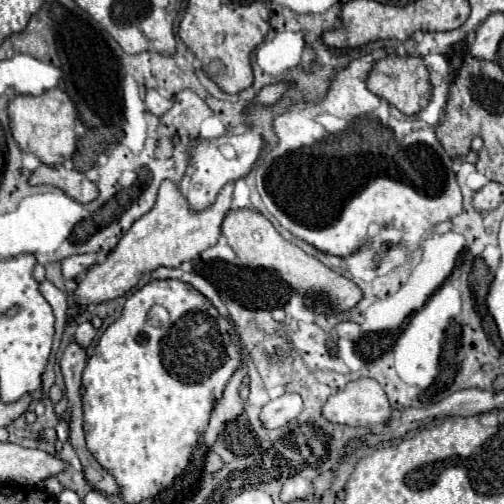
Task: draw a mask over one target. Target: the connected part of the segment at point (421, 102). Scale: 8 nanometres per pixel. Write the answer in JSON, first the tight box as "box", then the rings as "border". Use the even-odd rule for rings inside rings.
{"box":[366,55,432,115],"border":[[[386,55],[384,59],[374,61],[374,65],[366,77],[366,85],[374,95],[386,99],[390,105],[394,105],[396,109],[400,109],[406,115],[414,115],[422,107],[426,107],[430,101],[430,95],[432,95],[428,69],[424,65],[422,57],[418,57],[418,55],[404,55],[404,57]]]}

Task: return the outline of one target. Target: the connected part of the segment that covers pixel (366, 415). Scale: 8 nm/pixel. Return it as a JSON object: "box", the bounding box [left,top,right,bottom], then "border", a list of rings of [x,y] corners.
{"box":[322,377,392,427],"border":[[[368,377],[350,381],[342,391],[330,395],[322,407],[322,415],[330,423],[350,427],[382,425],[390,419],[392,407],[384,389]]]}

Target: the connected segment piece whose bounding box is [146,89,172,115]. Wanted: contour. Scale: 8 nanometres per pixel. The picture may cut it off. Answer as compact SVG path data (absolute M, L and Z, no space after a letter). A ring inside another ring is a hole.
M150 89L148 91L148 111L152 111L152 113L156 113L156 115L162 115L164 111L168 111L168 107L172 107L172 101L170 99L164 99L164 97L156 97L156 93L158 91L154 91L154 89Z

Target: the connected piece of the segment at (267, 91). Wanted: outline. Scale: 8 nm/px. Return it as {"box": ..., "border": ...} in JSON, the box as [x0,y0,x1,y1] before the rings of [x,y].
{"box":[256,83,284,105],"border":[[[280,83],[280,85],[268,85],[268,87],[264,87],[258,95],[256,95],[256,101],[260,101],[260,103],[264,103],[264,105],[272,105],[272,103],[276,103],[278,101],[278,97],[284,93],[284,83]]]}

